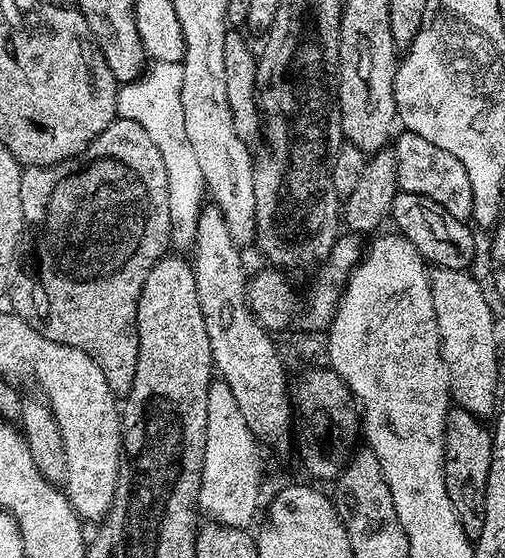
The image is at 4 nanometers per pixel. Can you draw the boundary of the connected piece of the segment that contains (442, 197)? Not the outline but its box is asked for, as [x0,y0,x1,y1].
[393,133,475,222]

